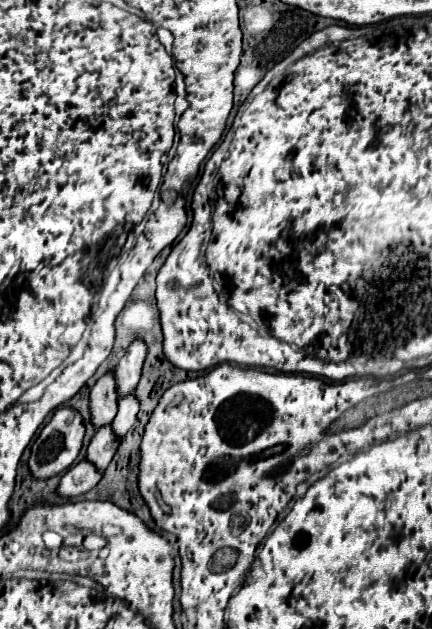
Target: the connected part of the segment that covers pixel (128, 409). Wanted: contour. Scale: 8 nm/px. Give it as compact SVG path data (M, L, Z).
M134 394L128 396L126 400L120 400L120 404L118 404L118 414L116 414L114 422L112 422L112 432L116 434L118 440L122 440L122 438L126 436L126 432L134 426L138 408L140 408L140 406L138 406L138 400L136 400Z

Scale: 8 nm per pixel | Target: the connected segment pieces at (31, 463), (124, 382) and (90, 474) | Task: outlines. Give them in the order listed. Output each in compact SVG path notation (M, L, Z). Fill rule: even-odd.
M58 408L52 416L52 420L42 428L40 436L32 444L32 454L28 460L28 470L32 478L36 480L48 480L52 476L58 476L60 472L68 470L72 462L76 460L80 448L82 448L82 438L84 438L84 424L82 416L76 410L70 408Z
M136 340L134 344L130 344L128 352L118 362L118 366L114 370L114 378L116 378L116 392L120 398L124 398L136 390L144 358L146 358L146 344Z
M84 460L84 462L72 466L72 470L68 470L62 476L56 494L60 498L76 498L76 496L82 496L90 488L94 488L96 482L100 482L100 478L102 478L102 474L90 462Z

